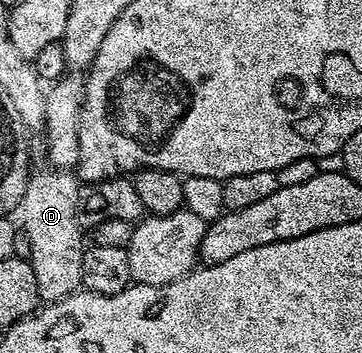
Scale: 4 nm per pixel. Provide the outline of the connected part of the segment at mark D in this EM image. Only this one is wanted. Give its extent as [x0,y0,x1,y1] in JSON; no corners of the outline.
[16,168,86,304]

